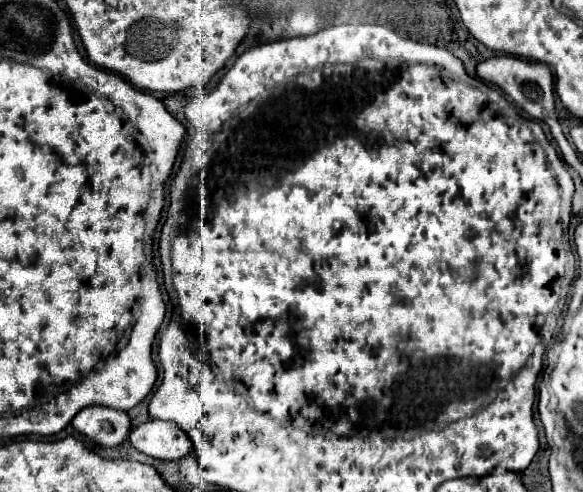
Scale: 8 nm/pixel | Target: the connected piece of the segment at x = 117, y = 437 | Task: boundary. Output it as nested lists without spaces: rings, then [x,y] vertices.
[[[105,406],[83,408],[71,422],[71,426],[85,434],[91,442],[103,448],[113,448],[125,440],[131,430],[127,412],[117,412]]]

